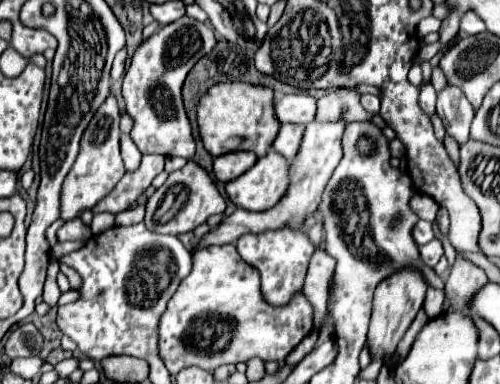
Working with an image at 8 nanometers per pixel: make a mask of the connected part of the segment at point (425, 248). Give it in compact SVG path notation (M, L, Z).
M432 239L430 243L426 243L426 245L422 245L420 247L420 257L422 257L422 261L428 265L428 267L436 267L436 263L438 263L438 259L442 257L442 245L440 245L440 241L438 239Z

